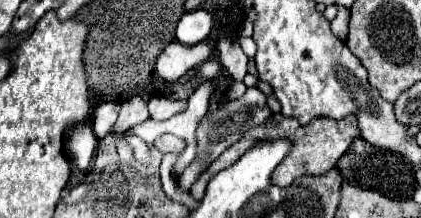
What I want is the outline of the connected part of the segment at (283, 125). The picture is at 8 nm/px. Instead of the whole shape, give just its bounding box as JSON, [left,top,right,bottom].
[191,114,361,200]

